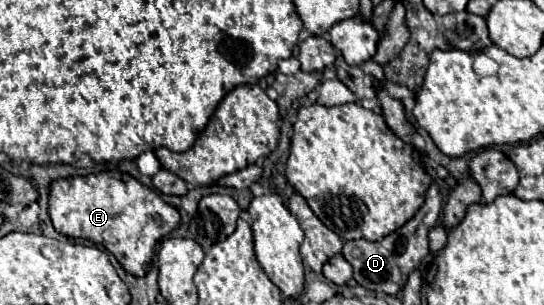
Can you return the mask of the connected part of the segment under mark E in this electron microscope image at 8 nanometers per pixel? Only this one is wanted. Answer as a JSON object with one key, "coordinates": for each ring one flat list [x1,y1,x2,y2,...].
{"coordinates":[[108,170,52,182,48,212,56,232,108,248,122,268,134,276,148,272,156,244,180,222,178,210,166,204,154,190,130,174]]}

